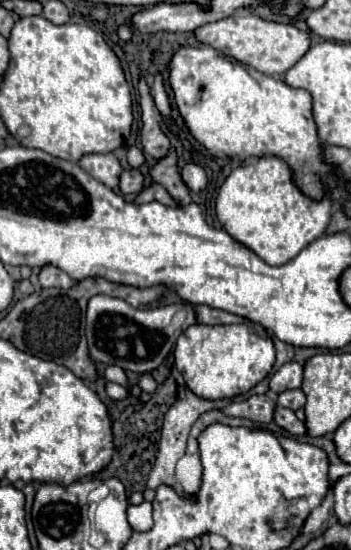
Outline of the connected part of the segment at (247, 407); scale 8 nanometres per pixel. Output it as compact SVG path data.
M250 396L248 400L228 404L226 408L222 408L222 412L226 416L248 418L248 420L254 420L254 422L268 424L268 422L272 422L272 410L274 408L276 408L276 404L268 396Z

